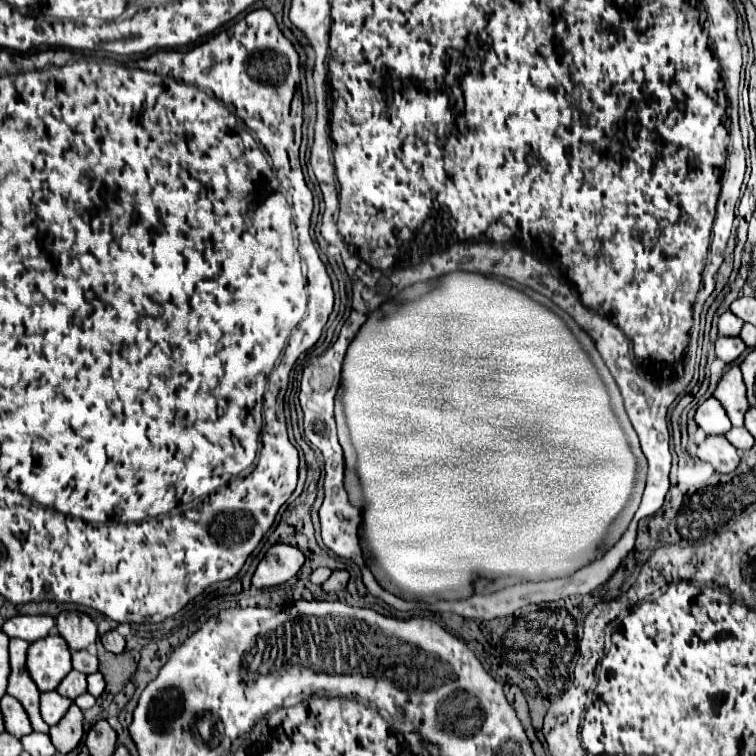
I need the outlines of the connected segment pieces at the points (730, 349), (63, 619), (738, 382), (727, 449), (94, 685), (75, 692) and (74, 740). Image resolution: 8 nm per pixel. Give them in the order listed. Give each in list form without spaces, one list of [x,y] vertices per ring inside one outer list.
[[[718,337],[716,341],[716,357],[722,359],[724,363],[734,363],[742,351],[746,349],[744,341],[740,337]]]
[[[62,611],[56,617],[56,627],[72,651],[88,649],[98,639],[98,625],[84,611]]]
[[[734,363],[724,373],[724,377],[720,379],[720,383],[714,391],[714,397],[726,409],[732,425],[742,427],[744,425],[744,413],[750,409],[750,405],[748,405],[748,399],[746,399],[746,387],[744,387],[738,363]]]
[[[708,435],[700,445],[696,453],[702,461],[708,461],[714,465],[720,473],[730,473],[738,467],[740,457],[736,453],[736,447],[724,437],[724,435]]]
[[[98,671],[92,673],[92,675],[88,675],[88,693],[92,693],[94,697],[100,697],[104,693],[104,687],[106,687],[104,677]]]
[[[70,671],[70,675],[66,675],[66,679],[62,679],[62,683],[58,685],[58,689],[64,697],[76,699],[78,695],[82,695],[86,691],[86,675],[80,671]]]
[[[72,705],[68,709],[68,713],[60,719],[60,723],[56,723],[54,727],[50,727],[52,743],[56,745],[56,749],[60,753],[70,753],[80,743],[82,735],[84,735],[82,711],[76,705]]]

